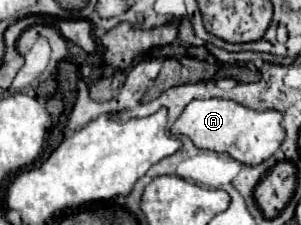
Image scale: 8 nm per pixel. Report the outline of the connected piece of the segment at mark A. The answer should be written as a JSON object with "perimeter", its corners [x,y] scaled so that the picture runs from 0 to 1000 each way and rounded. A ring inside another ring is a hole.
{"perimeter":[[[645,440],[571,556],[571,600],[618,600],[658,662],[757,680],[811,733],[857,733],[904,698],[944,627],[937,511],[910,484],[850,493],[764,440]]]}

